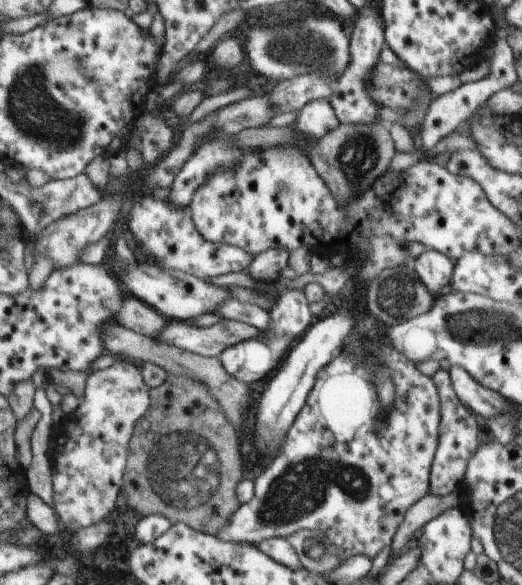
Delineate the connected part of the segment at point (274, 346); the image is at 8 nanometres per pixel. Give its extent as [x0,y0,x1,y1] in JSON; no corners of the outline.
[218,290,313,383]

